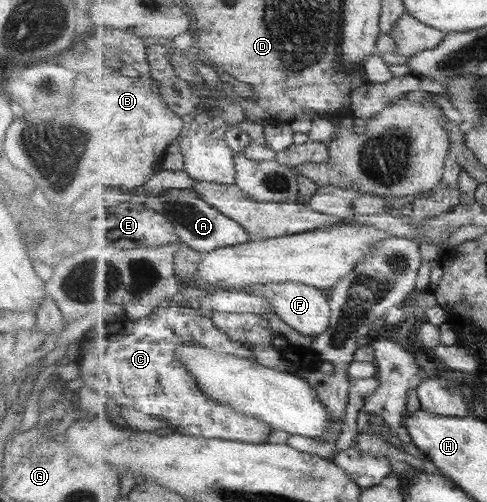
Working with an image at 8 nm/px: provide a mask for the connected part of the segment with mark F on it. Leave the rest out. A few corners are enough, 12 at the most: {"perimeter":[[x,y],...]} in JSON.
{"perimeter":[[299,282],[245,286],[309,337],[330,329],[329,292]]}

